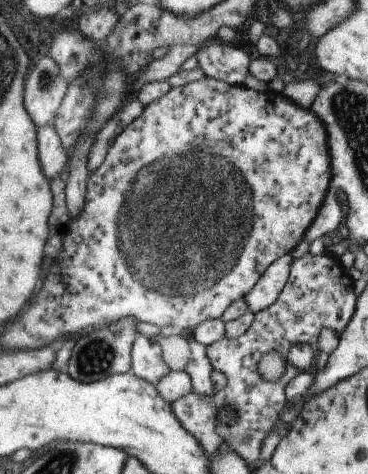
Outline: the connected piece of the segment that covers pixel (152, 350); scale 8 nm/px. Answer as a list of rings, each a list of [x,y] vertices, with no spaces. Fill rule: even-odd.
[[[136,336],[130,348],[130,372],[155,385],[169,368],[161,357],[161,346],[155,338]]]

